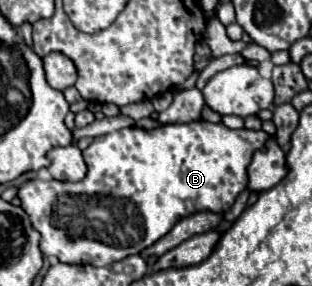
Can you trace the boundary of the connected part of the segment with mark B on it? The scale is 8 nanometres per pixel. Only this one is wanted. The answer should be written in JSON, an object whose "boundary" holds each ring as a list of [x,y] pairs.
{"boundary":[[[193,121],[185,125],[161,125],[151,131],[139,127],[127,127],[93,139],[85,149],[87,175],[83,181],[41,181],[31,179],[19,187],[23,211],[31,217],[31,225],[41,233],[41,253],[45,257],[57,257],[61,263],[89,263],[95,267],[121,261],[129,255],[139,255],[155,241],[159,241],[171,227],[197,211],[225,213],[231,209],[235,197],[247,185],[247,165],[257,149],[267,141],[265,131],[227,129],[223,123]]]}

